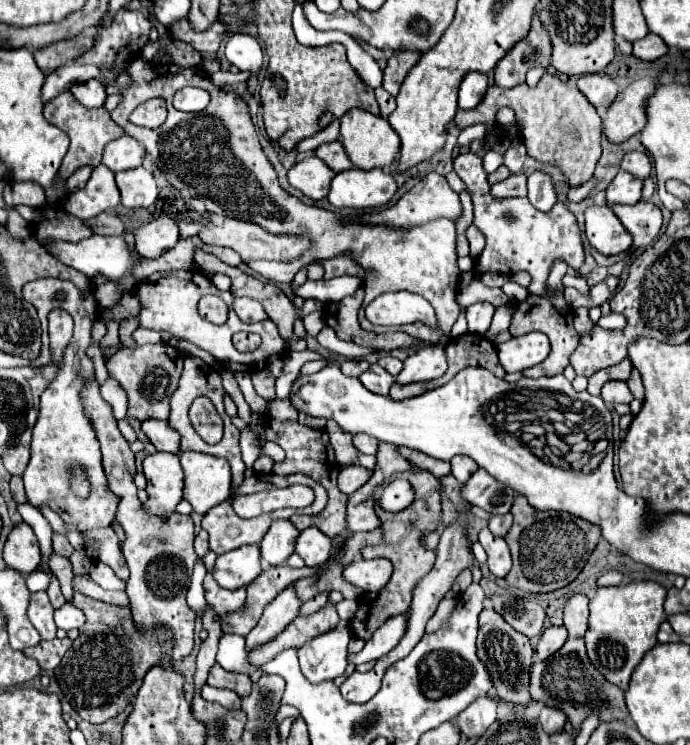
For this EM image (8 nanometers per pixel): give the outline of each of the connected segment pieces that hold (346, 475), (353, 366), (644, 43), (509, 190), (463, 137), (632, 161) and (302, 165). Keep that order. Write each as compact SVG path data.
M348 465L338 475L338 487L344 494L350 496L356 489L360 489L370 479L370 471L362 465Z
M358 359L358 361L344 361L344 363L340 365L342 373L344 373L344 375L348 375L348 377L358 377L358 375L360 375L360 373L364 373L368 367L370 367L370 363L368 363L366 359Z
M648 33L644 39L633 43L632 54L636 55L638 59L644 59L644 61L654 61L654 59L666 55L666 51L668 51L666 43L658 35Z
M510 175L508 179L492 185L494 197L524 197L526 195L526 175Z
M476 124L463 129L458 137L456 145L464 146L474 140L482 139L485 135L486 126L484 124Z
M634 149L634 151L628 151L624 155L620 167L624 171L632 173L638 179L648 179L650 169L652 169L652 163L650 163L650 157L648 157L648 153L644 149Z
M306 157L288 171L288 181L312 201L320 201L328 195L334 175L336 173L318 157Z

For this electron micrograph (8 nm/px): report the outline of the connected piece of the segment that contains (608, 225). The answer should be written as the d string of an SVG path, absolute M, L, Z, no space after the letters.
M608 205L586 209L586 237L604 255L618 255L632 247L632 235Z

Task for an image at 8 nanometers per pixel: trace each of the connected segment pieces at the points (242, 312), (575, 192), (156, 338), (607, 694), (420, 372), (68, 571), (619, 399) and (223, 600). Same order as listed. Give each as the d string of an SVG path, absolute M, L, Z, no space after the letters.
M234 299L234 311L244 323L256 323L268 319L264 307L254 299Z
M593 176L592 179L582 184L580 187L570 188L567 193L567 198L571 202L579 202L589 194L589 192L597 185L597 183L597 179Z
M140 327L132 333L132 339L134 339L134 343L138 343L138 345L146 345L146 343L160 343L160 341L162 341L158 331L152 331L152 329L140 329Z
M572 595L564 607L564 627L568 629L568 641L564 647L554 653L546 661L536 661L530 669L530 695L534 701L542 701L546 705L552 705L566 713L566 717L572 721L574 729L580 729L580 723L586 715L590 715L590 709L598 711L598 717L602 721L626 721L628 709L624 701L624 693L610 685L588 661L584 651L584 633L588 629L588 597L586 595Z
M424 345L404 361L404 369L396 377L398 383L418 383L432 381L446 373L446 355L440 345Z
M54 553L48 561L48 567L56 575L56 579L60 581L60 587L62 587L62 593L64 593L66 601L72 601L72 593L74 593L72 591L72 579L74 579L72 563L66 557L60 557L60 555Z
M608 381L604 387L602 387L602 395L604 403L630 403L632 401L632 393L628 389L628 385L624 381Z
M212 551L204 557L206 569L208 569L208 575L206 575L206 579L204 579L206 601L214 607L214 611L216 611L218 615L226 615L226 613L230 613L230 611L242 609L244 599L246 599L246 589L236 589L236 591L222 589L222 587L212 579L212 563L214 563L214 559L216 559L216 555L214 555Z

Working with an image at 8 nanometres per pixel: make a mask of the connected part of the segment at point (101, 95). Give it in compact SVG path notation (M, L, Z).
M90 79L84 83L76 83L70 87L70 93L84 107L100 107L106 101L106 87L98 79Z

